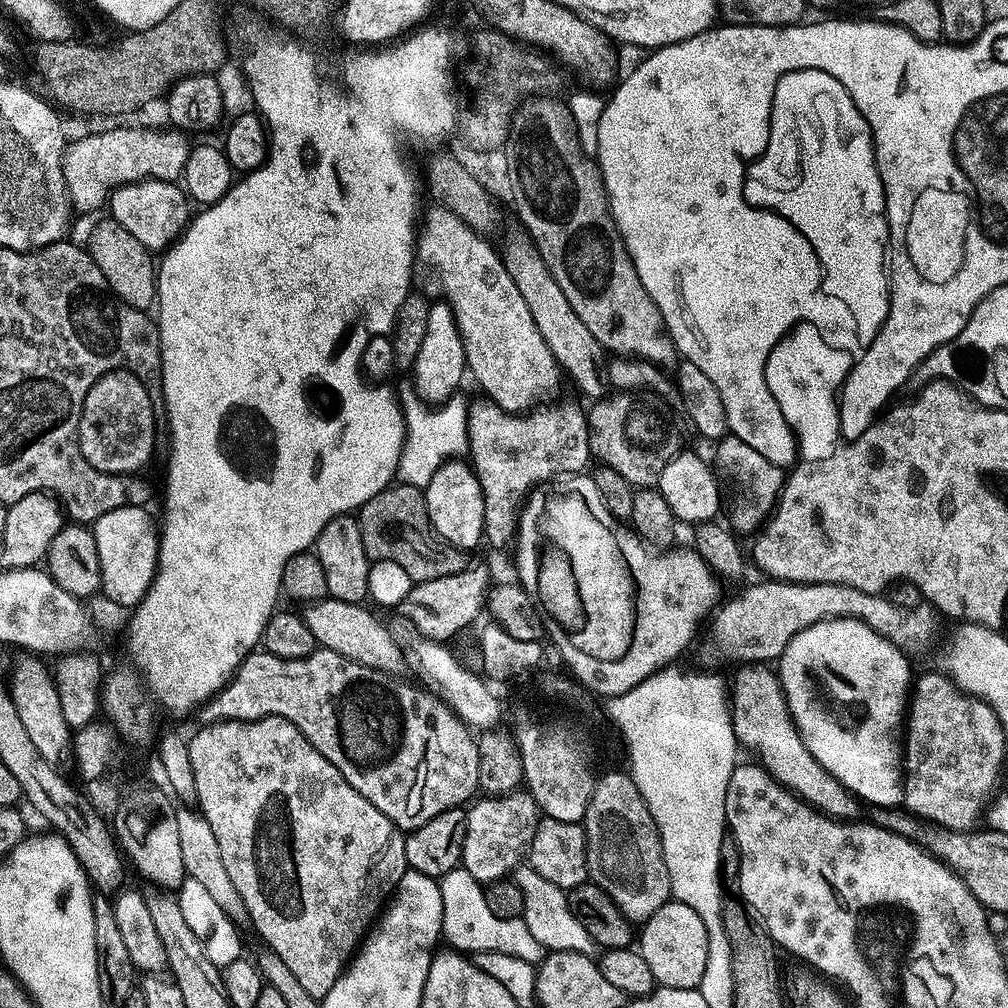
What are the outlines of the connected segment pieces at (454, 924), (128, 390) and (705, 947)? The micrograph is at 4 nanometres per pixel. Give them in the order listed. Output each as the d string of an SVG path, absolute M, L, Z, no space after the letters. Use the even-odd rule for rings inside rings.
M461 866L455 868L450 874L446 874L444 879L439 881L442 890L442 910L444 911L444 931L442 933L445 941L449 940L451 947L462 954L506 954L518 958L527 964L541 965L546 959L546 949L541 945L534 935L530 934L530 929L524 919L507 920L498 918L490 910L487 902L485 885L479 884Z
M127 368L108 373L90 390L77 422L77 445L87 467L129 476L146 469L156 452L158 423L145 384Z
M674 900L665 903L643 928L638 948L643 960L650 966L656 984L674 989L699 989L709 958L709 934L702 918L690 906Z

